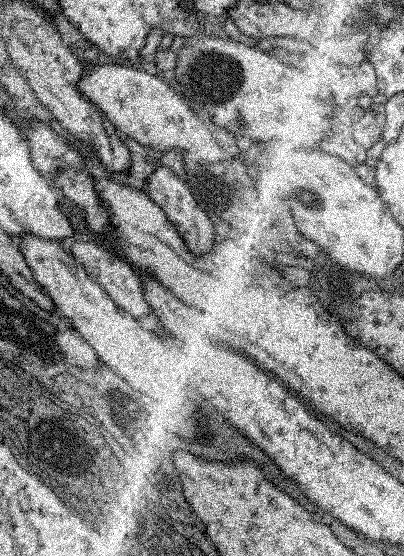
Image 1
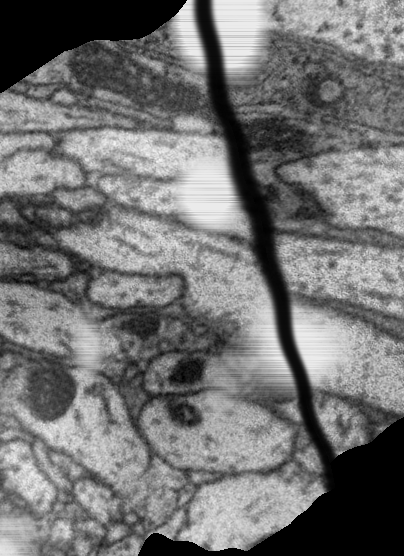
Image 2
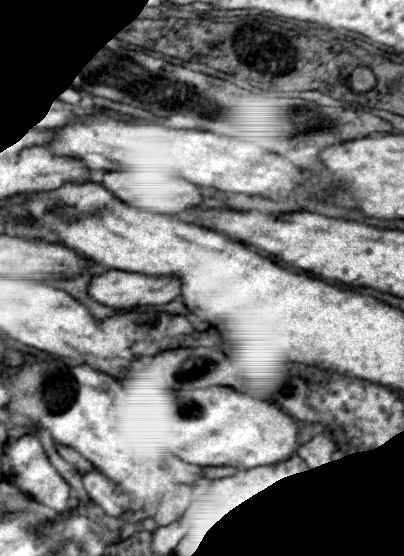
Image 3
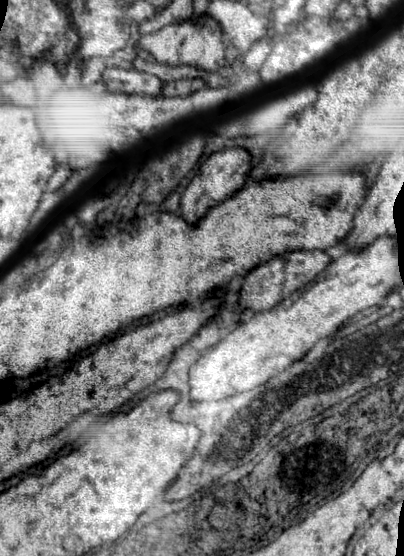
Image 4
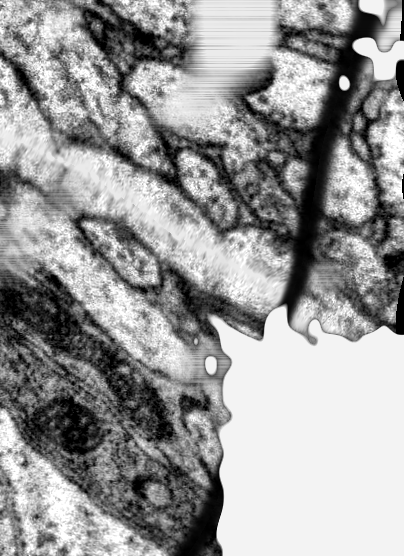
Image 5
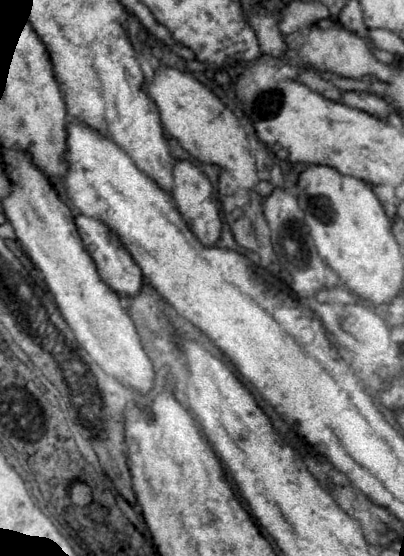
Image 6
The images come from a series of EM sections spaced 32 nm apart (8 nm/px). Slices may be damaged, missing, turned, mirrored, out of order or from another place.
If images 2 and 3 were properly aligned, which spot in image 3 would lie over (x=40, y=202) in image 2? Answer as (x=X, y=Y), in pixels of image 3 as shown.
(x=49, y=198)

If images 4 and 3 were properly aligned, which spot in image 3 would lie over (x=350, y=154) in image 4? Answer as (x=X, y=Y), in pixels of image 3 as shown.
(x=14, y=226)

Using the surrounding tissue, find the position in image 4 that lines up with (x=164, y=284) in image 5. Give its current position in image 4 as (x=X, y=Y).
(x=235, y=298)

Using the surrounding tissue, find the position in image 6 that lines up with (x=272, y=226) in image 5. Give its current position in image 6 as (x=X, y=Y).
(x=247, y=254)

